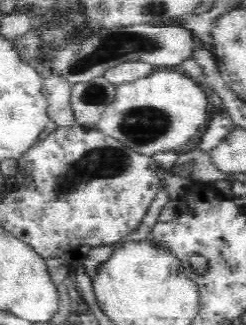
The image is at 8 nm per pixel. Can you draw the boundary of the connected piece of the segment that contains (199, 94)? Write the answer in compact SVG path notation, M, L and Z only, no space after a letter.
M163 68L147 77L117 86L115 101L110 103L94 126L130 150L144 156L174 151L191 141L207 121L209 92L201 80Z

